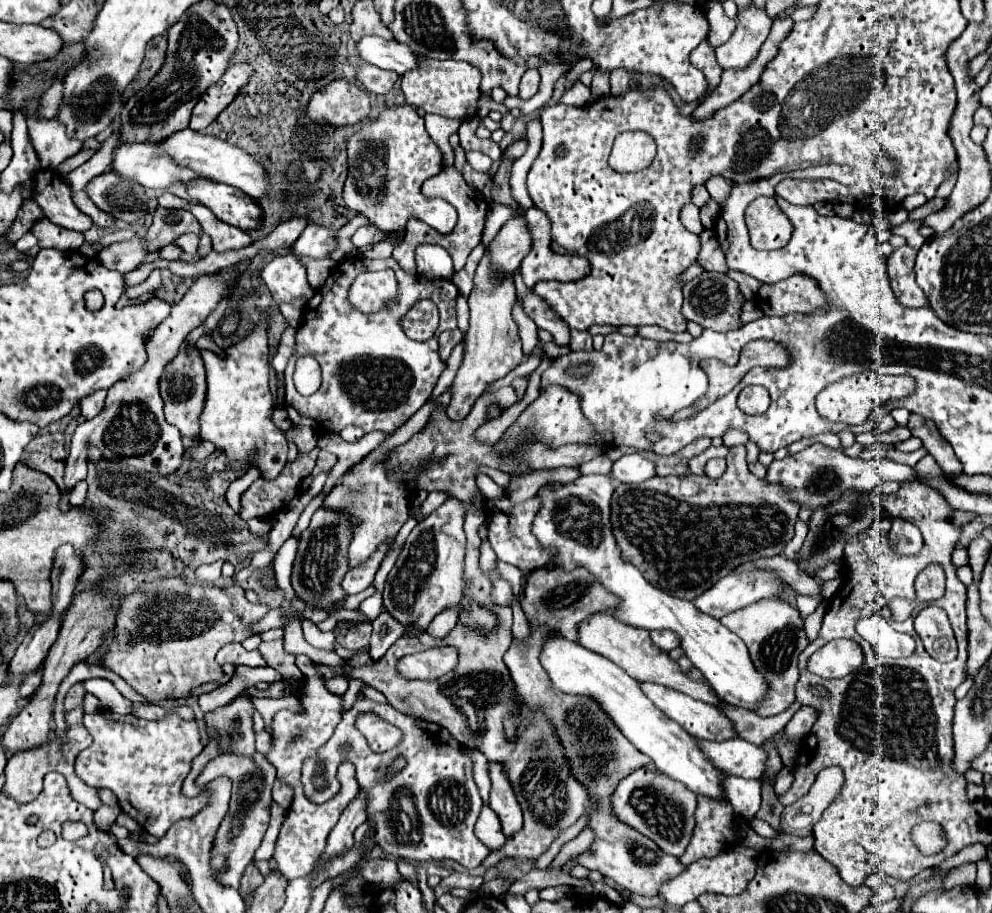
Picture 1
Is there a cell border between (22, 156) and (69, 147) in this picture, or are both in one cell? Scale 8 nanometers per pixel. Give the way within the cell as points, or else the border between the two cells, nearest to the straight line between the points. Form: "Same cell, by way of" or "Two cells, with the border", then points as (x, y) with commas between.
Two cells, with the border (26, 119), (28, 133), (31, 137), (33, 148), (37, 153), (38, 161), (40, 162), (42, 169)

